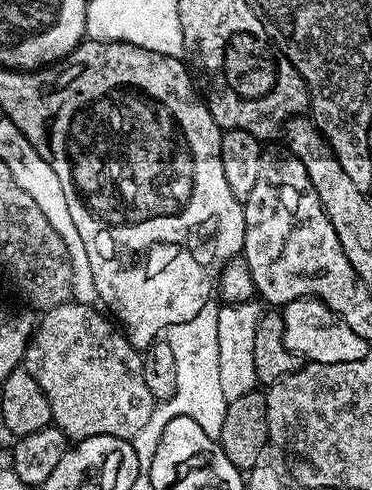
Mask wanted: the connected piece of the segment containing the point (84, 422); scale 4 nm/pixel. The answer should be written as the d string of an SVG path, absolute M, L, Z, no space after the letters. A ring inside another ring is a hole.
M68 302L46 309L38 317L31 341L27 343L22 367L27 369L37 386L41 386L49 402L54 427L60 428L72 441L78 442L94 436L116 436L122 440L131 440L137 430L141 430L141 426L149 422L157 402L153 394L149 394L149 386L145 386L145 374L141 374L143 358L140 349L134 348L130 342L115 344L120 336L116 325L96 308Z

